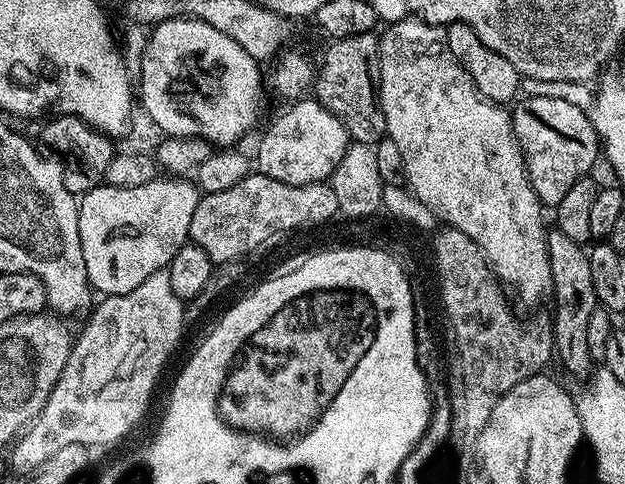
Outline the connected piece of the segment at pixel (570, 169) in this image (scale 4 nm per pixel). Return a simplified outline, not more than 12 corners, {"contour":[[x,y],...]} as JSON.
{"contour":[[551,95],[511,124],[537,197],[554,205],[592,174],[592,116]]}

